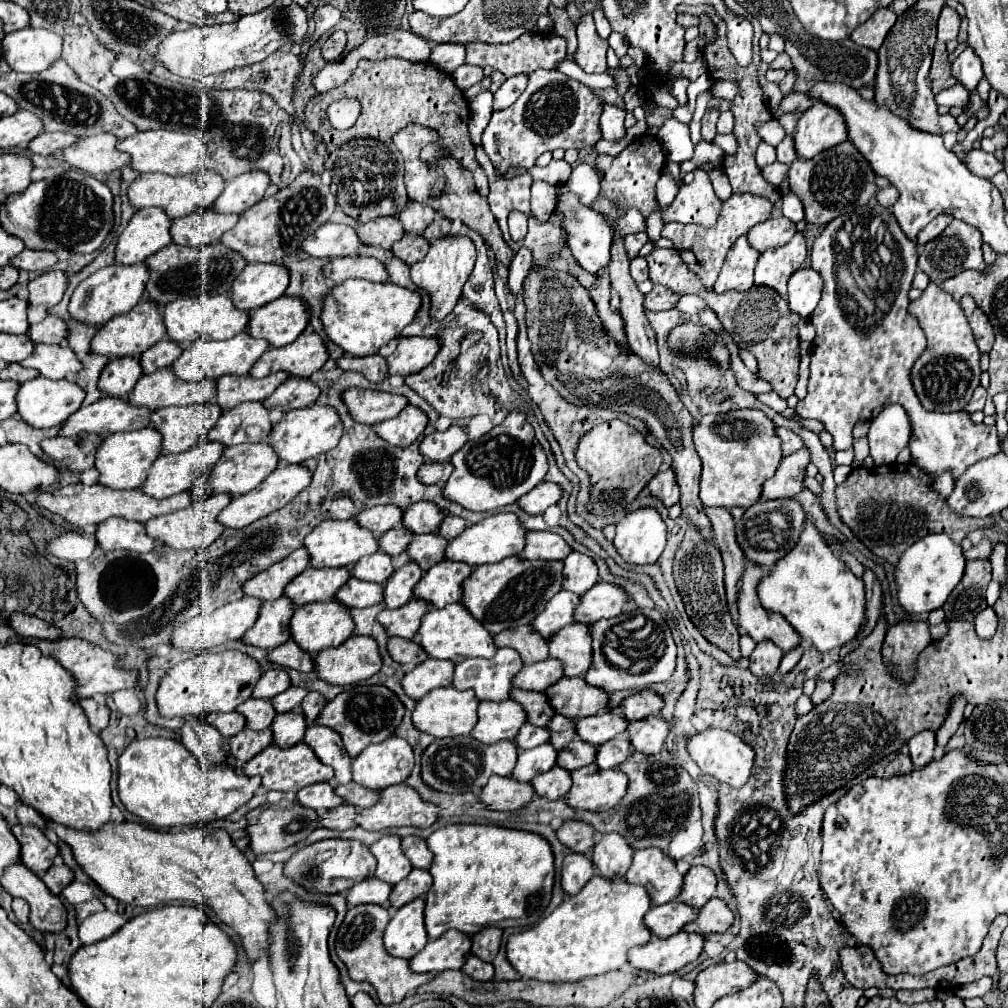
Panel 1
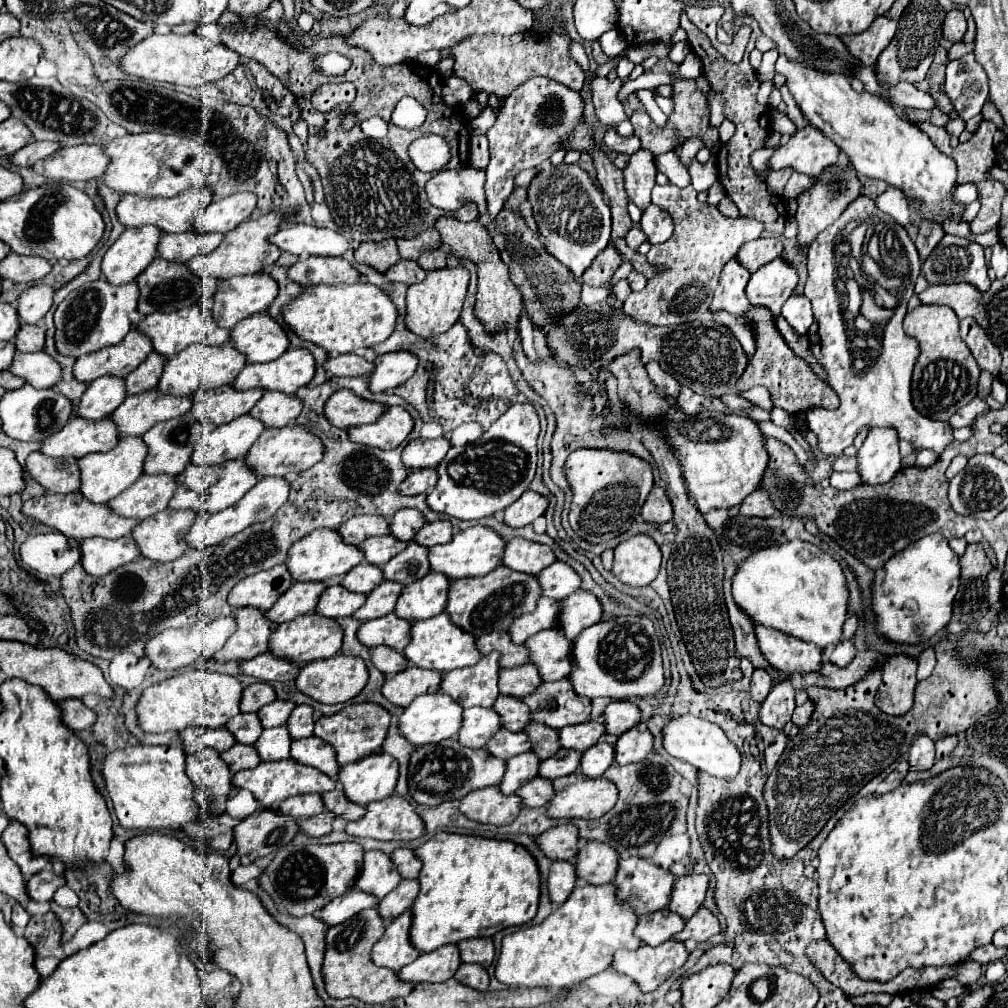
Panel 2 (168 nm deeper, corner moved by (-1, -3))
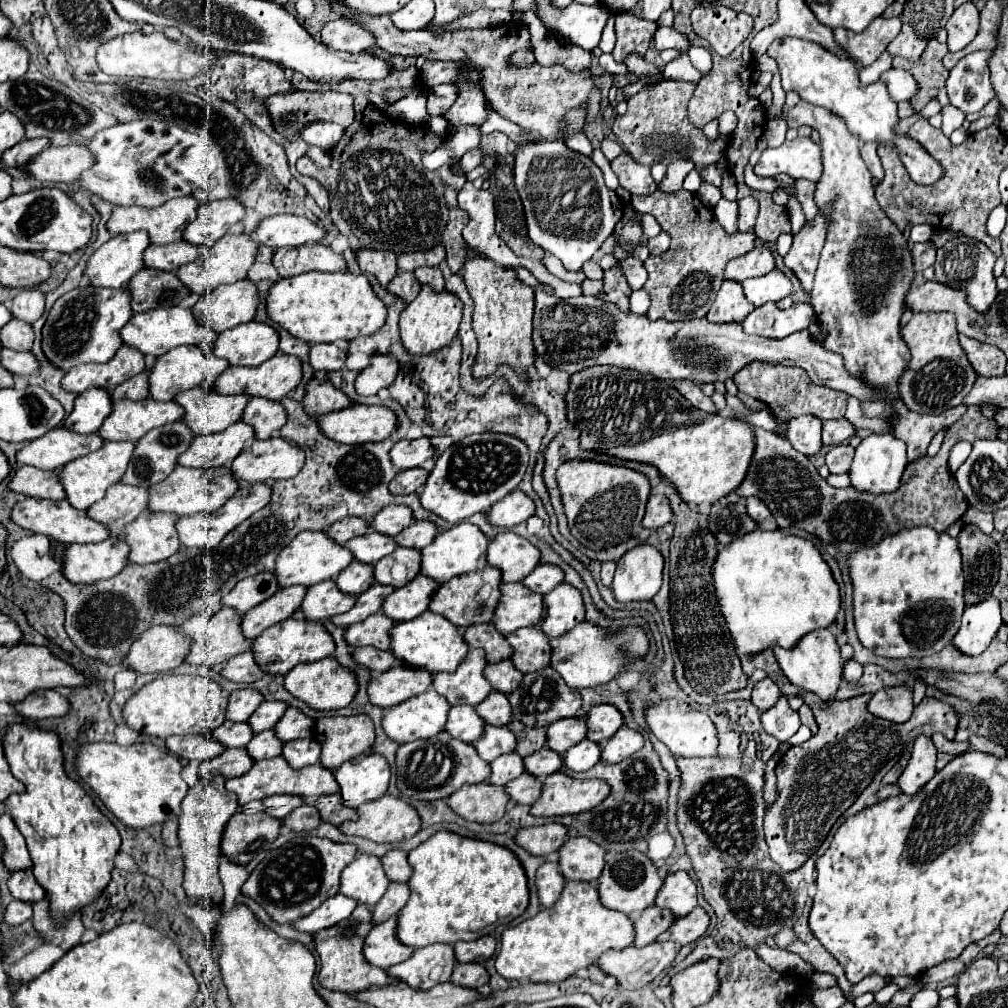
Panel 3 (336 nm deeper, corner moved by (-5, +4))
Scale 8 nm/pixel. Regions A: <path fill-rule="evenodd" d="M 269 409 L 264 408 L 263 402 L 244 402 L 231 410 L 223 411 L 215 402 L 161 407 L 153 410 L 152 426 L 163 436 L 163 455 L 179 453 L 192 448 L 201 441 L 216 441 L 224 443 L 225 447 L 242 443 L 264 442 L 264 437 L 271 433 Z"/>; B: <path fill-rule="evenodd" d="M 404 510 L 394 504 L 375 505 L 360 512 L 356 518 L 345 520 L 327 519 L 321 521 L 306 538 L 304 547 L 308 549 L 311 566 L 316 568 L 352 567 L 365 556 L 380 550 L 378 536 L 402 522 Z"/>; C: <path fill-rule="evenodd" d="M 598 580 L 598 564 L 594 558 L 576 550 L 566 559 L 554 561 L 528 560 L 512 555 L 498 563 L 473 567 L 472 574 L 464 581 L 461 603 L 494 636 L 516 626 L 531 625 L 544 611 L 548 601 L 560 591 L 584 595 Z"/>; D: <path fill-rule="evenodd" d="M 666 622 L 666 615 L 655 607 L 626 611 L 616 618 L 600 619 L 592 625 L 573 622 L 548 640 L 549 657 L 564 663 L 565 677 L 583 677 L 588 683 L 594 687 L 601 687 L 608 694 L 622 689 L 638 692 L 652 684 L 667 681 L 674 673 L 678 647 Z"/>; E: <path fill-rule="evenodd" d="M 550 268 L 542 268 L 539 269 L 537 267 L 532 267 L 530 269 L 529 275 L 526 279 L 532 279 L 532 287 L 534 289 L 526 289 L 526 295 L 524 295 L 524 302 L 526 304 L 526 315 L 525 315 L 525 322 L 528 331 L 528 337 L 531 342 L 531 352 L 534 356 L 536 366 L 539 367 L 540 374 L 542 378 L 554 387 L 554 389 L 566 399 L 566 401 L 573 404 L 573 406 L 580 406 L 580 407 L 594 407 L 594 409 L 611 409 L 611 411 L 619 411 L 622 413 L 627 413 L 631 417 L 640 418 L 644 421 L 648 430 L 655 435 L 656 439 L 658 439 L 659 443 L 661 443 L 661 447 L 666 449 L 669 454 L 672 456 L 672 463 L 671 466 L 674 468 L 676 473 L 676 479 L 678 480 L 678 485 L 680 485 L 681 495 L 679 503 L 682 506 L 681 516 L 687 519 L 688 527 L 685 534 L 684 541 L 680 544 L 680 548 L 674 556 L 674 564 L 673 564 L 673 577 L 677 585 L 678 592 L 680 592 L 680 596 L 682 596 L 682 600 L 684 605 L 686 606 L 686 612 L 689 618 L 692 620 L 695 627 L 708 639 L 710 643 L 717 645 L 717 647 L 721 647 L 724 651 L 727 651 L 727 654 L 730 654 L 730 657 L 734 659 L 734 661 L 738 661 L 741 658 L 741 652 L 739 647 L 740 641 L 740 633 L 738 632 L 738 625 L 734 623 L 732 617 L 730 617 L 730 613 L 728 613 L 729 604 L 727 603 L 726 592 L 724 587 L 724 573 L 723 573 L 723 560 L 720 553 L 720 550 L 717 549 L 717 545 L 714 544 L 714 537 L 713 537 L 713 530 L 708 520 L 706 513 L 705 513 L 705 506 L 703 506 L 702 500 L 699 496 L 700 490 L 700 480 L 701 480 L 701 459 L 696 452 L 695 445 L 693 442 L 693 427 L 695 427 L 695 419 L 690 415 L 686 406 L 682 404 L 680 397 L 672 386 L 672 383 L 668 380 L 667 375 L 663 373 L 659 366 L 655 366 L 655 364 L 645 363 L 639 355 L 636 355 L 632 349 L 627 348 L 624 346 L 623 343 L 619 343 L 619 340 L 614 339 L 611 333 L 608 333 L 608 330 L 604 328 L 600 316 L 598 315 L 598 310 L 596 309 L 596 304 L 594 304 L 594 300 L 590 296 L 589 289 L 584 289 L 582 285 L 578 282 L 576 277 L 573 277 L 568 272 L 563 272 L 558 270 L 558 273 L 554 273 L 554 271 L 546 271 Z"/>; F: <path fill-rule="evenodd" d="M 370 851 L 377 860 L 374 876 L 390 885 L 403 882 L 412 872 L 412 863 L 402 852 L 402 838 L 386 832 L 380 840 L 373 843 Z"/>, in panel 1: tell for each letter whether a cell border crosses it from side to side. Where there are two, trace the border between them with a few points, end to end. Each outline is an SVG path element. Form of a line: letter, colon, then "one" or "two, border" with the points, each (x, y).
A: two, border (223, 411), (215, 424), (207, 432), (206, 440)
B: two, border (355, 518), (361, 526), (369, 528), (377, 536)
C: two, border (563, 560), (563, 575), (563, 589)
D: two, border (589, 625), (592, 660), (584, 677)
E: two, border (688, 523), (695, 527), (705, 541), (713, 543)
F: one

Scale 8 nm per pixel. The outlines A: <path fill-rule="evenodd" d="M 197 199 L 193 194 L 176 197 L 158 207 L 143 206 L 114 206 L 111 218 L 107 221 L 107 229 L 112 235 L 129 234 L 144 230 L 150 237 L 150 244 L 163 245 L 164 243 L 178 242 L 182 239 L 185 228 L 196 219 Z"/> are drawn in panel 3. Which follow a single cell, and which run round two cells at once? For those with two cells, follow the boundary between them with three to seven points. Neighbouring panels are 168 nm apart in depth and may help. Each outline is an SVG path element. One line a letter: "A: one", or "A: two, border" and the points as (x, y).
A: one

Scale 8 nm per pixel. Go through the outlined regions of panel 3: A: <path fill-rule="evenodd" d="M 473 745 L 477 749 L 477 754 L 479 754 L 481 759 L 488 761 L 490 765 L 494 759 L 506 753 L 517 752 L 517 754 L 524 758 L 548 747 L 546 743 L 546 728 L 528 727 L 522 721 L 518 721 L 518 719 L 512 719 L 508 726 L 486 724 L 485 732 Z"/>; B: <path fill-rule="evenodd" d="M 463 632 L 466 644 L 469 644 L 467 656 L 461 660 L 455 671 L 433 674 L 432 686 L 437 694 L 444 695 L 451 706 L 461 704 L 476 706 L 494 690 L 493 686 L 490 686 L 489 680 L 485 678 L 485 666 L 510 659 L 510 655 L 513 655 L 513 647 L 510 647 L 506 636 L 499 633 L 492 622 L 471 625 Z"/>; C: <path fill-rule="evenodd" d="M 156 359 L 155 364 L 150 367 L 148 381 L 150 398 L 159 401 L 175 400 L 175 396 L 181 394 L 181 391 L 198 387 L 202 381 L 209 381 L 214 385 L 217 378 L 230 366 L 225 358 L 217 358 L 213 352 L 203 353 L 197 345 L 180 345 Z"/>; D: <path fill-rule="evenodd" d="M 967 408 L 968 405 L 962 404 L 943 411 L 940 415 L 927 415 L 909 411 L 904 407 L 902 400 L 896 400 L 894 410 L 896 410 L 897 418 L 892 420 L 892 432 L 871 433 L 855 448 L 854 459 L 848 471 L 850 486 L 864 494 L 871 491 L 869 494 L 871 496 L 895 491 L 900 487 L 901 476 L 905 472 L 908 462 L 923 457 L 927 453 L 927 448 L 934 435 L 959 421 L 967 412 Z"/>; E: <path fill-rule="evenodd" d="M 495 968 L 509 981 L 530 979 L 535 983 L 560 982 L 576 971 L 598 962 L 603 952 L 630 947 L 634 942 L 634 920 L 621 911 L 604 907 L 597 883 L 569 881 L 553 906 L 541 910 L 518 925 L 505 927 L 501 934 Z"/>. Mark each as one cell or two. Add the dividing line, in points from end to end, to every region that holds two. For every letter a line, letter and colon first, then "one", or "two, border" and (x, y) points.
A: two, border (508, 726), (515, 735), (515, 751)
B: two, border (469, 648), (480, 647), (484, 651), (485, 660), (488, 663)
C: one
D: two, border (891, 432), (903, 441), (908, 461)
E: one

